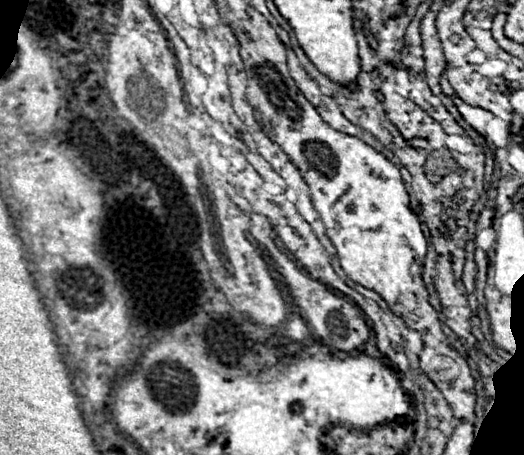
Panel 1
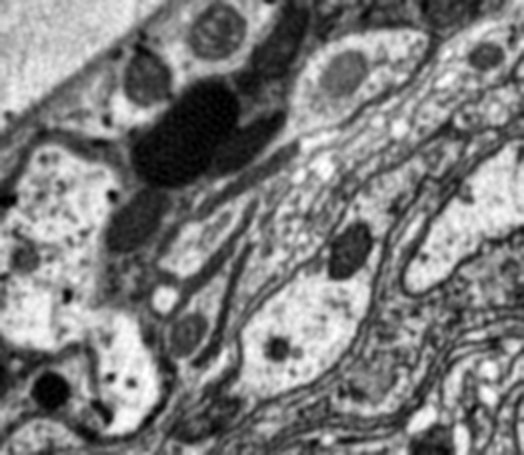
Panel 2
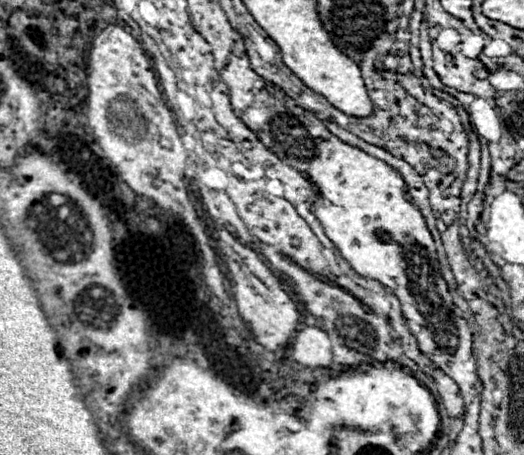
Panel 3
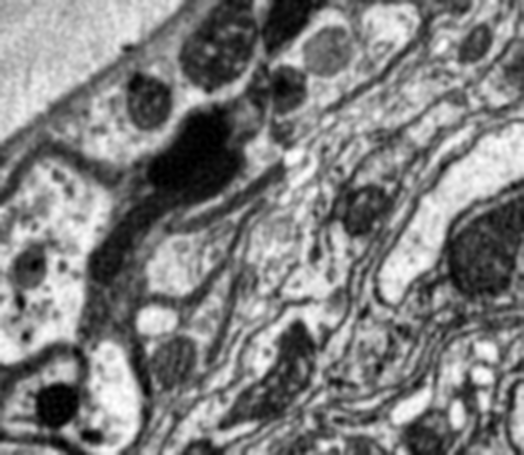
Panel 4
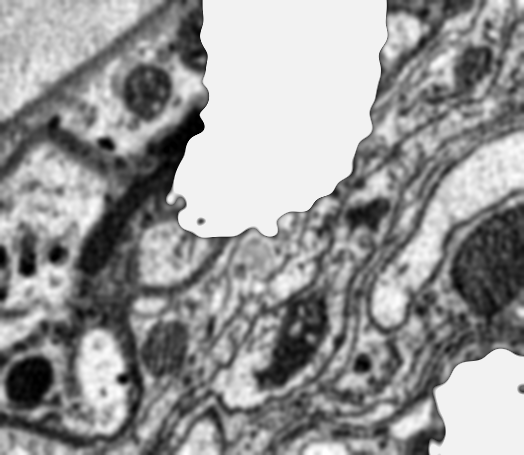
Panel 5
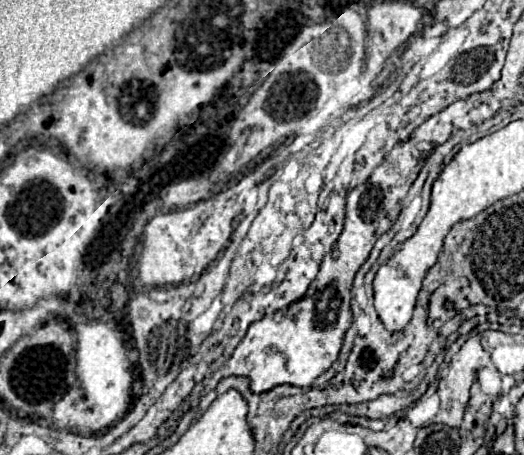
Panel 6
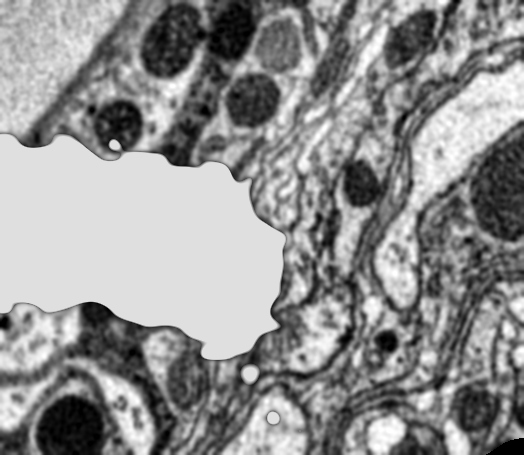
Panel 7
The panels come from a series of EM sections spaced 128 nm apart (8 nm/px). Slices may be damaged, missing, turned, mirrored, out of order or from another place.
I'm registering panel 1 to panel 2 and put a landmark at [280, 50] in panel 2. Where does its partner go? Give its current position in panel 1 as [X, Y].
[99, 155]

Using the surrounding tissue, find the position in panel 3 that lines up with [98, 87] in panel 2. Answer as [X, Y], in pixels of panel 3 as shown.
[88, 356]

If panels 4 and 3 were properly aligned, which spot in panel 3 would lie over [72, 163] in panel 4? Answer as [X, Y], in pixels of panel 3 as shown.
[142, 398]

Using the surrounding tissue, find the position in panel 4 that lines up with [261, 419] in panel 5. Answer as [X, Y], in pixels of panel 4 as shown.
[264, 434]

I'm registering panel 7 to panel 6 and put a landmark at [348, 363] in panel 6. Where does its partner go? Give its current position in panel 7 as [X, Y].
[370, 348]

